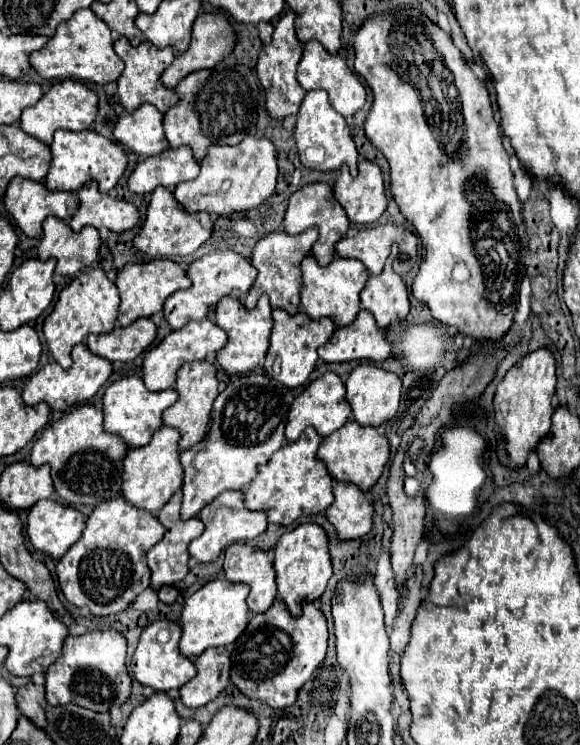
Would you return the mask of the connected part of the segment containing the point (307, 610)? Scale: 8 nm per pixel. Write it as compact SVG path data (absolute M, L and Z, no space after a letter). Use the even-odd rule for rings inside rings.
M274 599L266 613L254 615L244 633L228 647L232 667L230 679L248 699L258 699L274 709L294 705L300 687L312 677L314 669L326 655L328 627L326 619L314 603L304 605L302 615L290 617L286 605Z

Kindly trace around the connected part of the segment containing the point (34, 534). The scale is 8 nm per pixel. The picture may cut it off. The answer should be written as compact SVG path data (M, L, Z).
M42 499L28 511L26 535L34 549L50 555L52 559L60 559L70 545L80 539L84 521L84 515L74 507L52 499Z

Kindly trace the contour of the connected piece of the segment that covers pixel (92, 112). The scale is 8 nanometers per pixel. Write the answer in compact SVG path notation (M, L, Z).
M64 79L64 81L54 83L52 89L48 93L44 93L44 97L36 105L22 111L20 129L24 129L24 133L28 133L30 137L50 145L56 129L68 129L68 131L88 129L96 117L96 111L98 111L96 95L84 83L80 83L76 79Z

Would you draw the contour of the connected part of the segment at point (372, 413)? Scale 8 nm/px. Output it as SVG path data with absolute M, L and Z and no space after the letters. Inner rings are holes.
M358 365L346 379L346 401L352 409L352 419L358 425L372 425L372 427L380 427L382 423L390 421L400 405L400 389L402 381L396 373L384 371L382 367L374 365Z

